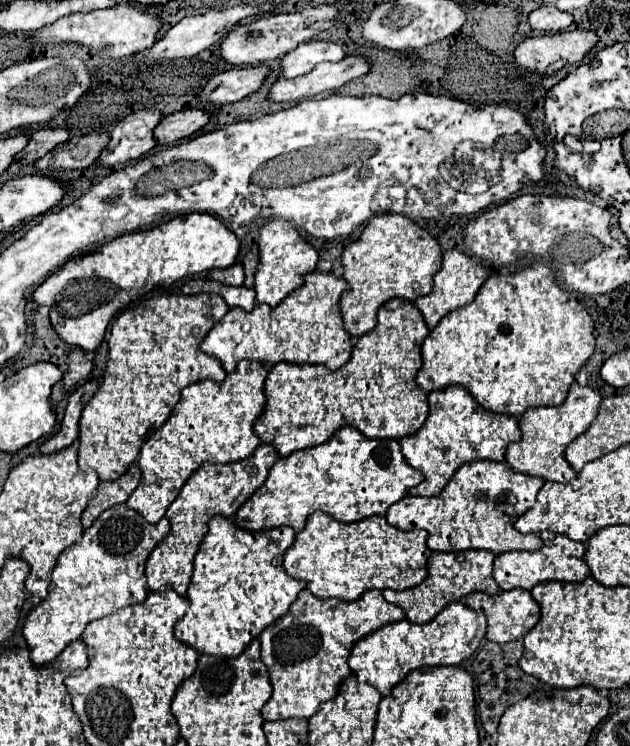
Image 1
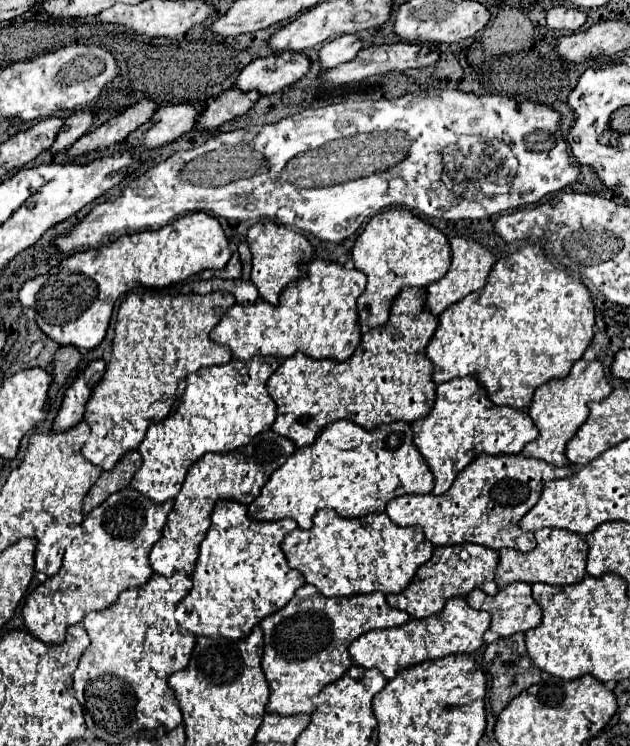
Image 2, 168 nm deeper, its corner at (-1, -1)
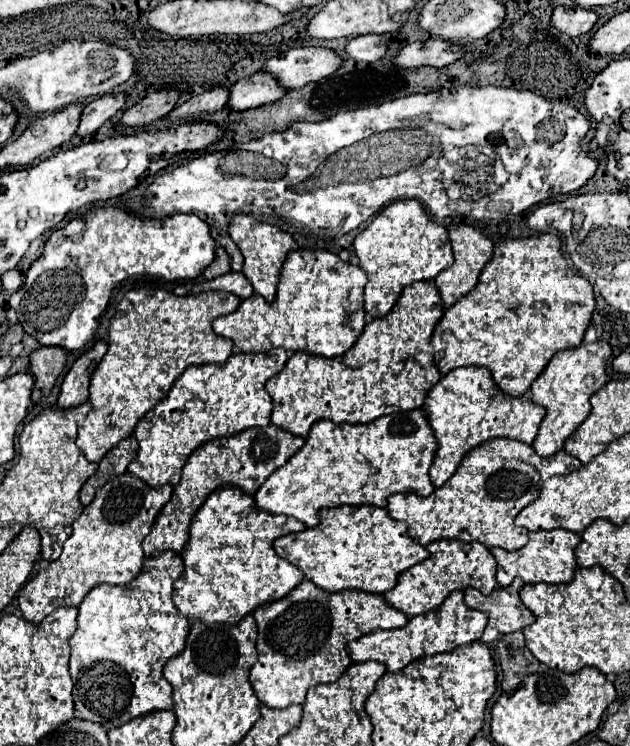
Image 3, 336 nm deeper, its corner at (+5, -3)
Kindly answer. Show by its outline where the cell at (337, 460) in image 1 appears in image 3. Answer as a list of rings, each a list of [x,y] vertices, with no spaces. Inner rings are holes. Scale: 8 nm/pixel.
[[[421,408],[381,416],[369,424],[335,424],[331,420],[319,420],[309,430],[303,448],[263,482],[255,494],[257,508],[271,514],[293,516],[307,526],[317,526],[323,508],[345,504],[375,504],[385,508],[387,498],[395,492],[429,496],[435,490],[429,478],[435,452],[437,440]]]

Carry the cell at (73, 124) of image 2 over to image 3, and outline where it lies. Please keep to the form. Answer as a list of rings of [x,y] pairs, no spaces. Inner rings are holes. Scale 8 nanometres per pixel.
[[[119,92],[119,94],[107,94],[107,96],[101,96],[93,102],[89,102],[83,110],[83,118],[81,118],[81,124],[79,124],[79,130],[77,130],[77,136],[81,138],[87,138],[91,136],[97,128],[101,128],[109,118],[113,118],[127,102],[127,94],[125,92]]]

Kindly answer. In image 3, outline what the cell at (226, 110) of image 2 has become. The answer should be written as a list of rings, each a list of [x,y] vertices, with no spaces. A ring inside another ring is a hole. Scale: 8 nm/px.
[[[257,72],[245,80],[239,80],[231,86],[231,96],[229,96],[229,106],[233,110],[249,110],[249,108],[257,108],[263,104],[271,104],[277,102],[279,98],[283,98],[287,92],[287,88],[281,88],[281,84],[277,84],[275,76],[269,76],[267,72]]]

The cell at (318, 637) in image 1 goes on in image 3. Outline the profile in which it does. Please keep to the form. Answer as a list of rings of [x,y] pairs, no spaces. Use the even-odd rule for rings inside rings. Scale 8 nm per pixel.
[[[303,580],[297,588],[293,588],[289,596],[263,604],[253,612],[253,616],[259,626],[259,638],[257,638],[259,658],[251,668],[249,682],[255,690],[255,696],[269,708],[287,708],[291,704],[303,704],[305,694],[311,686],[317,686],[323,682],[335,682],[347,670],[347,666],[351,664],[351,658],[347,654],[349,642],[375,630],[401,628],[409,620],[401,610],[387,604],[381,594],[371,594],[363,590],[325,592],[309,580]]]

